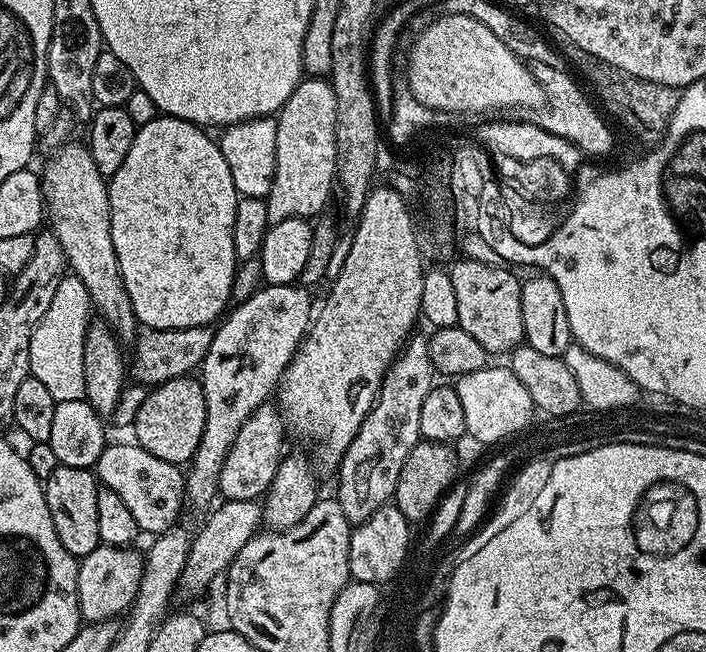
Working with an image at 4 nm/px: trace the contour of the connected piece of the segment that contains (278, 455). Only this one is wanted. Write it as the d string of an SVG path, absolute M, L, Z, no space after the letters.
M265 402L260 409L238 430L232 449L226 454L220 471L219 495L224 500L260 500L274 482L274 474L285 455L284 419L275 403Z

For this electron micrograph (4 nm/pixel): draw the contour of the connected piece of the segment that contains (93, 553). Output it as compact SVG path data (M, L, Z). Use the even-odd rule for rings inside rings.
M109 544L90 550L80 561L78 570L78 602L85 621L97 624L127 613L138 594L144 573L144 557L135 547L115 548Z

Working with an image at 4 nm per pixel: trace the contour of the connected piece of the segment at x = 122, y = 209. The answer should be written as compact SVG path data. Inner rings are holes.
M157 114L150 122L137 127L134 146L130 146L130 154L126 154L126 162L122 162L122 167L107 181L108 201L110 202L110 234L114 238L114 254L118 254L122 282L126 286L126 294L130 294L130 302L134 302L134 314L137 321L148 330L211 325L225 315L233 299L232 284L235 281L238 267L234 254L234 210L238 193L234 186L234 178L230 178L230 166L226 166L226 158L222 158L219 143L213 137L211 140L204 132L207 131L199 124L191 124L182 118Z

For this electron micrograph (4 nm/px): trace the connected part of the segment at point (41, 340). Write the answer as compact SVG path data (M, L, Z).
M65 275L50 310L42 314L30 338L30 374L50 390L56 401L84 399L84 339L93 319L92 299L76 276Z

